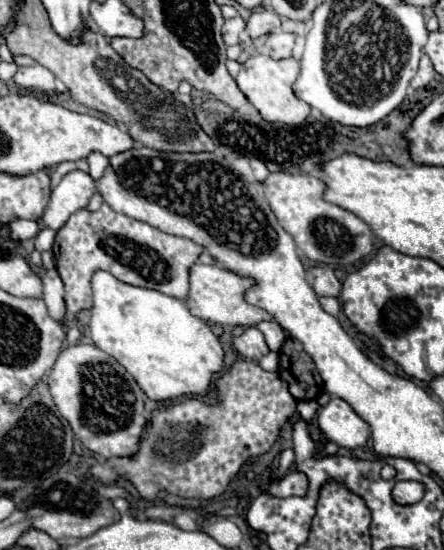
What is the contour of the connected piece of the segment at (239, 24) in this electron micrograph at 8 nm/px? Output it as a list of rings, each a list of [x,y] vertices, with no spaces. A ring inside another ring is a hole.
[[[241,16],[237,18],[231,18],[225,22],[223,26],[223,38],[225,38],[225,44],[231,46],[231,44],[237,44],[239,42],[239,32],[245,30],[245,20]]]

